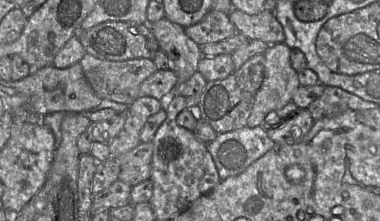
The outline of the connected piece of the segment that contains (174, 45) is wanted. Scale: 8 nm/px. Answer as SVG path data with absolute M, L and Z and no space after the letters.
M165 17L149 25L159 44L159 49L165 52L170 60L173 60L177 88L198 71L198 63L203 56L201 46L186 35L184 27Z

